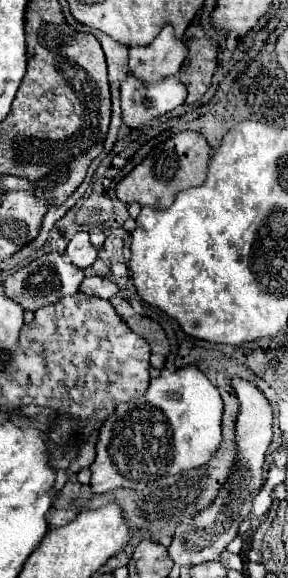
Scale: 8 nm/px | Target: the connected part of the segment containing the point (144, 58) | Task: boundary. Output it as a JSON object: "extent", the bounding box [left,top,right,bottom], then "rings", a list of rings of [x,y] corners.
{"extent":[130,24,186,84],"rings":[[[166,24],[152,44],[130,46],[130,72],[146,84],[178,74],[184,60],[186,44],[182,38],[176,38],[172,24]]]}

